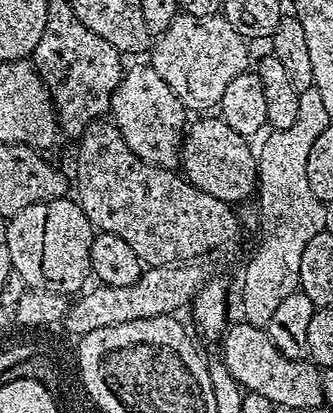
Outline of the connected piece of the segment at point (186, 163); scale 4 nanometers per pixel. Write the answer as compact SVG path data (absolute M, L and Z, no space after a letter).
M213 118L205 124L189 123L186 128L186 139L180 148L180 168L186 173L186 178L195 188L202 188L206 194L219 196L227 204L236 206L243 196L254 192L254 148L242 134L234 134L230 126L219 119Z

